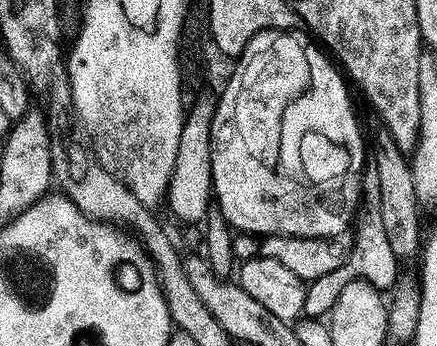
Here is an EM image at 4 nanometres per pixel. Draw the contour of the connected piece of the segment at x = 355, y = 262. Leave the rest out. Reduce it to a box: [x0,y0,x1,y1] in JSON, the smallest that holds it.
[303,161,401,319]

